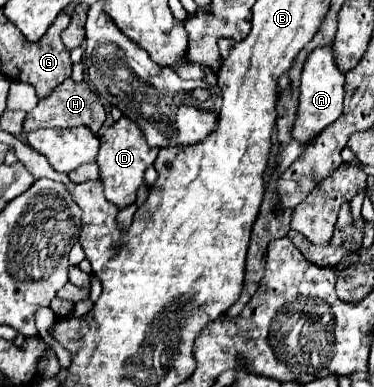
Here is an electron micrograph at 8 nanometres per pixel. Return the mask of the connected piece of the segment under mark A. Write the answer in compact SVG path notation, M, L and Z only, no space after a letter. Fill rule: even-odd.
M323 45L315 49L301 73L301 93L299 93L299 113L297 121L293 127L293 137L307 143L311 141L317 133L321 133L327 125L331 125L341 113L343 113L343 97L345 97L345 73L339 71L335 65L335 55L333 55L333 45Z

